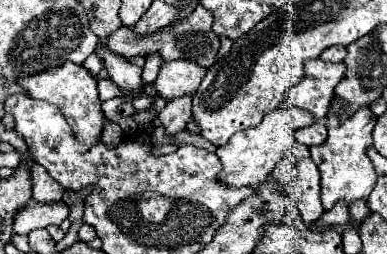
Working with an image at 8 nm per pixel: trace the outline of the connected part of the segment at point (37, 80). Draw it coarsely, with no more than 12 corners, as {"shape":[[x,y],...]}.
{"shape":[[63,63],[19,79],[31,99],[57,105],[79,141],[103,131],[97,81]]}

